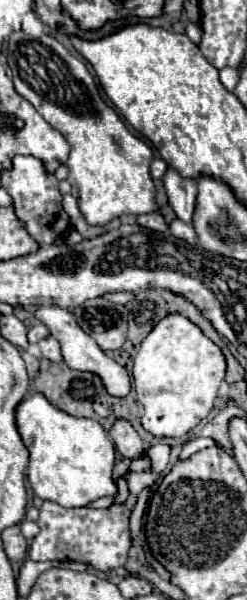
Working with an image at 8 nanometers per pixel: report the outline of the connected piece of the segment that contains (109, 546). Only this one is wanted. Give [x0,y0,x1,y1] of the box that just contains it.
[27,445,169,571]

